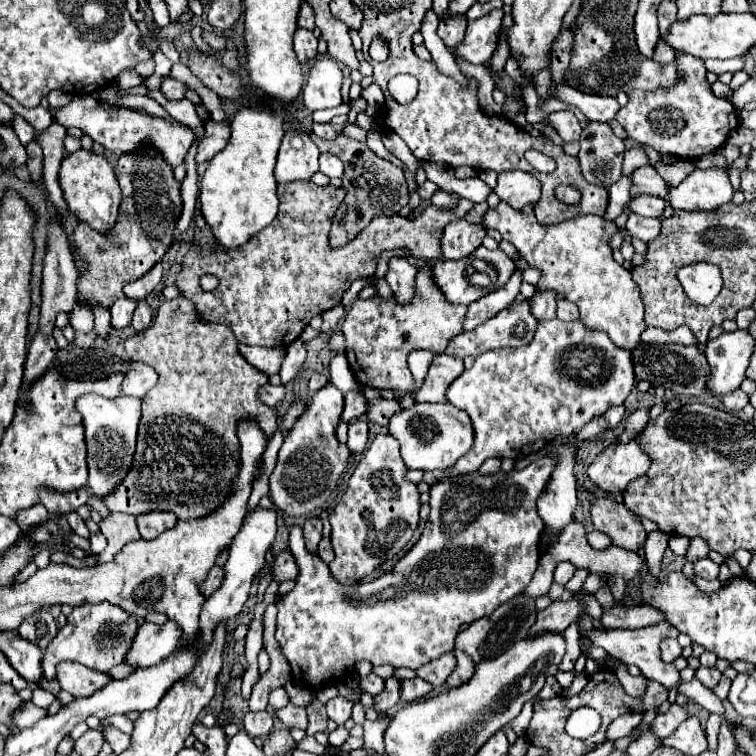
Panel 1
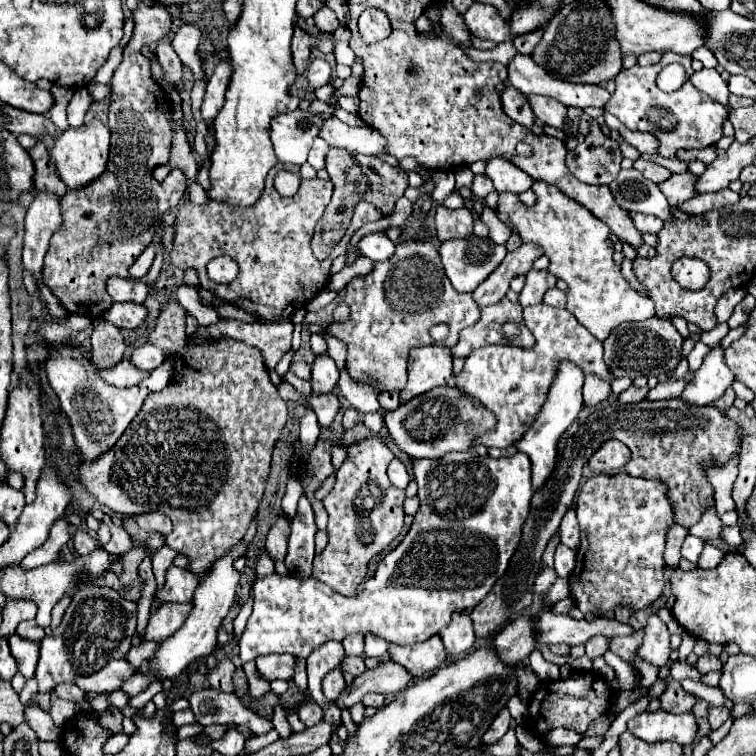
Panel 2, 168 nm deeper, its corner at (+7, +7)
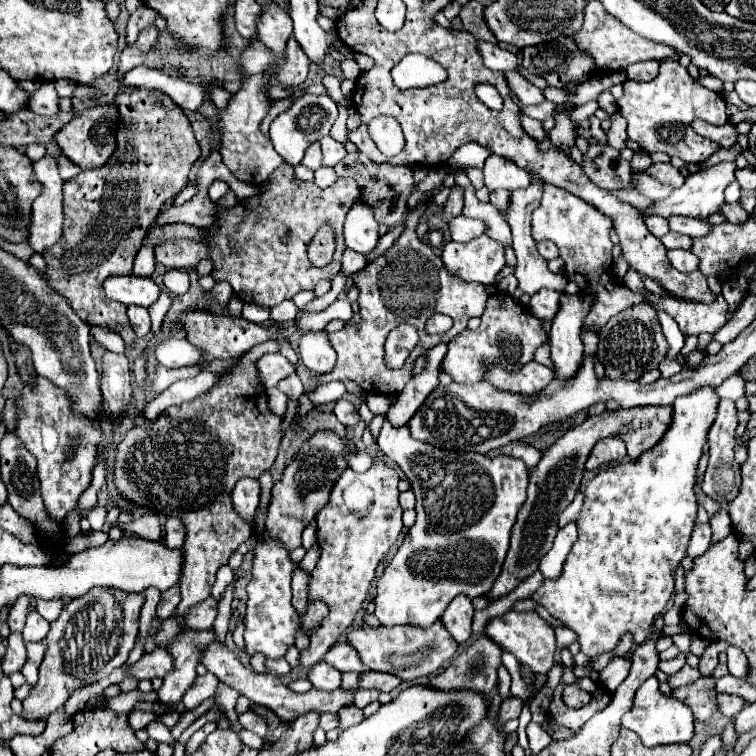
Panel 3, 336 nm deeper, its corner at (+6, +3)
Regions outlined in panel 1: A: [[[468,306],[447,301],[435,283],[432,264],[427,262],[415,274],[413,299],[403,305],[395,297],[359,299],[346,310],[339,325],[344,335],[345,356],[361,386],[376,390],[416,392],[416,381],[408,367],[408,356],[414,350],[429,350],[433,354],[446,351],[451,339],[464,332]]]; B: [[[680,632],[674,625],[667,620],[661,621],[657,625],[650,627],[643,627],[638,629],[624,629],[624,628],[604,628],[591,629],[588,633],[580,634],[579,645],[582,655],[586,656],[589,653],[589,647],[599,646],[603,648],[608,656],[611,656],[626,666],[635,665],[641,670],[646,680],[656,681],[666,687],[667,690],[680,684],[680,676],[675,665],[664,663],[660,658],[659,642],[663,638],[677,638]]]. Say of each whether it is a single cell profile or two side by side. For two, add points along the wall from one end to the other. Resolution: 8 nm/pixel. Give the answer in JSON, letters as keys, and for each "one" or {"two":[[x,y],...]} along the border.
{"A":"one","B":"one"}

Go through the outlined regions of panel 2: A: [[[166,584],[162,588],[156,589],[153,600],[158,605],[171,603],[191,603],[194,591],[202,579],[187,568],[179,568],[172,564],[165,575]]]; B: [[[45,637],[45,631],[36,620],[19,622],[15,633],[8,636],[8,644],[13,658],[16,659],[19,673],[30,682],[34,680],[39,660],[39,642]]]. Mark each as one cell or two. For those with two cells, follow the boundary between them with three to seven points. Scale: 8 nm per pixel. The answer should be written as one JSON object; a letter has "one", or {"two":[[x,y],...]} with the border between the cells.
{"A":"one","B":{"two":[[15,633],[18,633],[25,639],[31,639],[38,643]]}}

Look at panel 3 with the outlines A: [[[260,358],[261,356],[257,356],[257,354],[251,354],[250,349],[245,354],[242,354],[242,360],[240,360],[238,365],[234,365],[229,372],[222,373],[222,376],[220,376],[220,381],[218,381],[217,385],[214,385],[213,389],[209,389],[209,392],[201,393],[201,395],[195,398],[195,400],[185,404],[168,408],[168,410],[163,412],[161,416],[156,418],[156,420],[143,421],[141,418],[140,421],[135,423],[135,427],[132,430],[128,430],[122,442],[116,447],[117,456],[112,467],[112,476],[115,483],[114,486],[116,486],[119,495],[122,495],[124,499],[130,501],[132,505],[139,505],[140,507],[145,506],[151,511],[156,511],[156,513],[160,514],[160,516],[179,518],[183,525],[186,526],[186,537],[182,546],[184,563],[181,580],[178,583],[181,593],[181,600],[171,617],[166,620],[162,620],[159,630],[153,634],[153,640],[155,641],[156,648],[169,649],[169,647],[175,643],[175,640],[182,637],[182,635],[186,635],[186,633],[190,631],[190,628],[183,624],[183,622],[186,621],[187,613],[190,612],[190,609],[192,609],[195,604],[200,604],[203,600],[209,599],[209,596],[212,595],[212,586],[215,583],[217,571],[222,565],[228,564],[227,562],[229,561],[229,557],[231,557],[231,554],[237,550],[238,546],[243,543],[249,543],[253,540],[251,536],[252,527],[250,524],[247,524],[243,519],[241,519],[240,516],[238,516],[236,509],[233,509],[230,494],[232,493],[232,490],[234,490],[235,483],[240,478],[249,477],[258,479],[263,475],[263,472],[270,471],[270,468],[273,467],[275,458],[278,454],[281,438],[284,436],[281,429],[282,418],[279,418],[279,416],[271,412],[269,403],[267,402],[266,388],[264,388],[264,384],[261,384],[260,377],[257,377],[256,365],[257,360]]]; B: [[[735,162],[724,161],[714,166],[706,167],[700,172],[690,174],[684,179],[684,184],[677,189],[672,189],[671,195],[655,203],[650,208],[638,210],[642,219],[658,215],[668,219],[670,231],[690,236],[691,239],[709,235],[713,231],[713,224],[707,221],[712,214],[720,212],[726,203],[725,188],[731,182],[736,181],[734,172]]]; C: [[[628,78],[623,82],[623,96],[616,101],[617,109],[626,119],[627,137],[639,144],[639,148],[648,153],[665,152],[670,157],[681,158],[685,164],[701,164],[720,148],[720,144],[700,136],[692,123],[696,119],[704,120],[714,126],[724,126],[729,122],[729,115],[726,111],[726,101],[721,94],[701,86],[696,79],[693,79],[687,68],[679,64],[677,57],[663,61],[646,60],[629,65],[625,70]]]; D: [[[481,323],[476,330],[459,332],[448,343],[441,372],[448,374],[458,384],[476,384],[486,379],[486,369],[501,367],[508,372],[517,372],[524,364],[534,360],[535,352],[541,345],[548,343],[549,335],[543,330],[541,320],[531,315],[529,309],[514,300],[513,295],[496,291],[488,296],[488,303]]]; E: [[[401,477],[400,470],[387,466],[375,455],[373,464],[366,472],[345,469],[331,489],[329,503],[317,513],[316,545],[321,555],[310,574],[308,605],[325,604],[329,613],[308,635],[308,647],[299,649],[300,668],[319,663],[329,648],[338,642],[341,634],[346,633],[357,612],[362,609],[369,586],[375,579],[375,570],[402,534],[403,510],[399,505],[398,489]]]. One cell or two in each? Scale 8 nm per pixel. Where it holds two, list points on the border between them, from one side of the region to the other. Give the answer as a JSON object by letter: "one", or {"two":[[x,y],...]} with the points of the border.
{"A":"one","B":{"two":[[668,219],[675,214],[705,219]]},"C":{"two":[[660,61],[657,73],[652,79],[639,81],[627,79]]},"D":"one","E":"one"}

